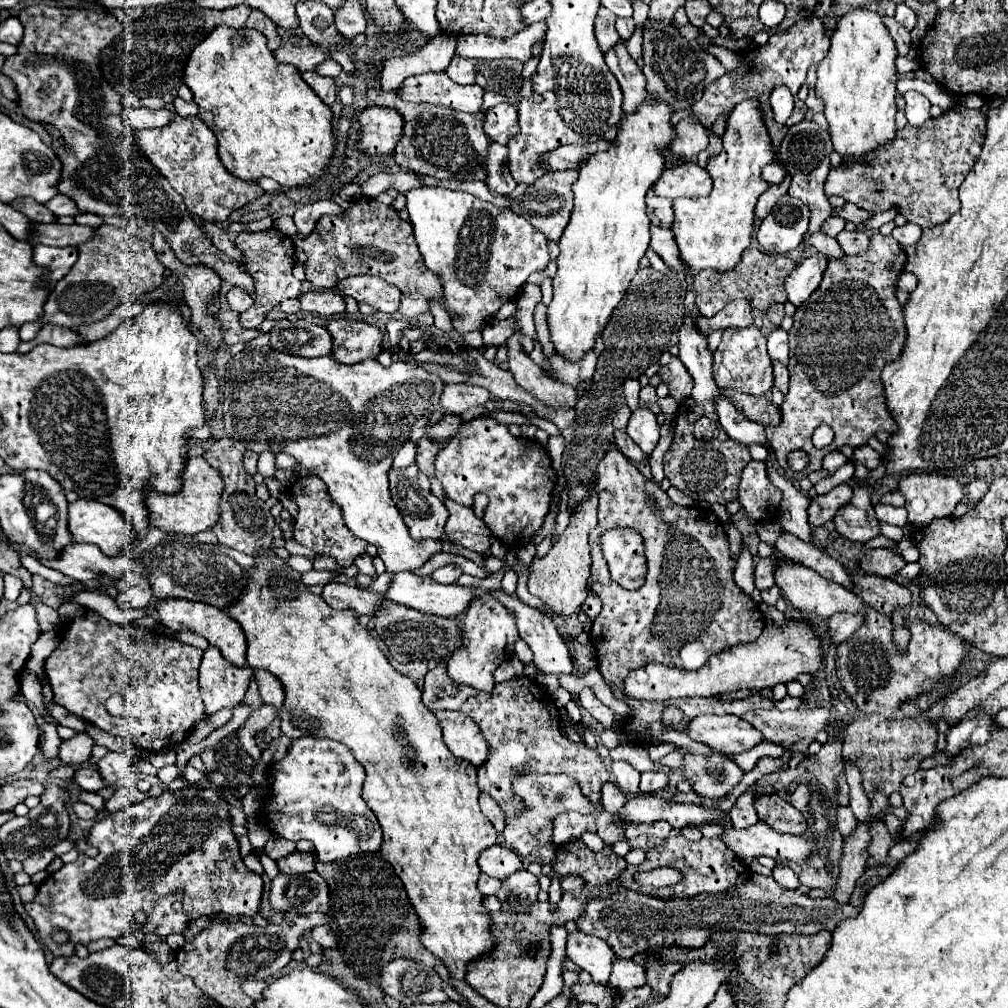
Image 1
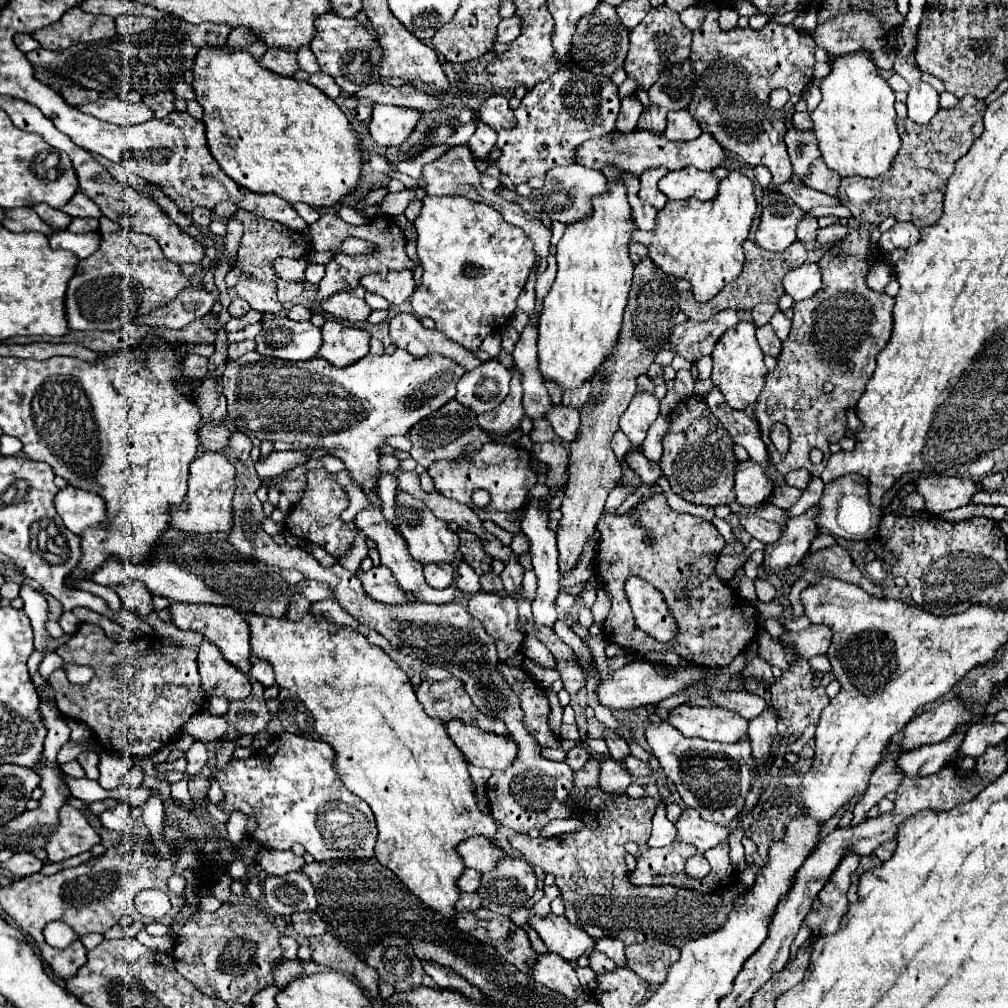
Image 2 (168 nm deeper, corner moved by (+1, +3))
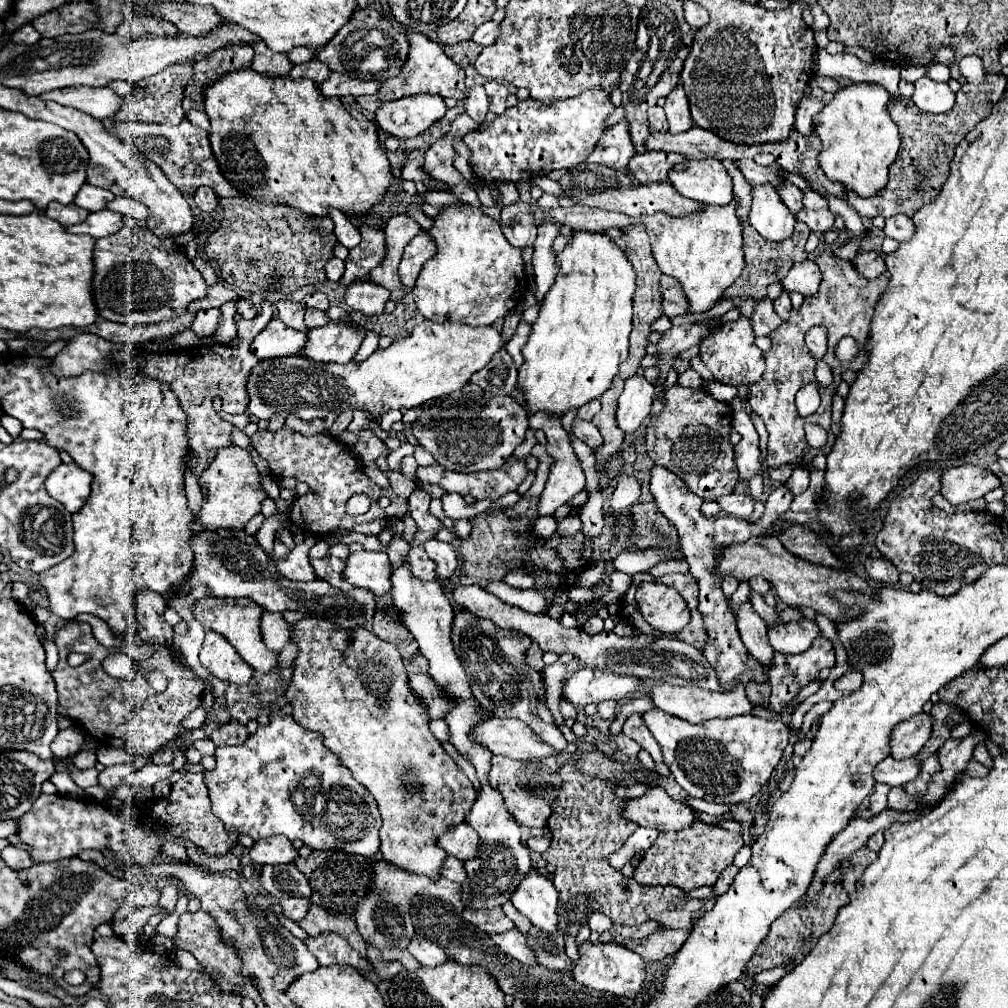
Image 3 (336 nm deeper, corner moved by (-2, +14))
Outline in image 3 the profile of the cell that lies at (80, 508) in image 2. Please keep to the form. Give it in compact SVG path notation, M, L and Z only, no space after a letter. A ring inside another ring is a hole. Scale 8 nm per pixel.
M75 462L71 464L59 464L45 480L47 492L59 500L65 510L79 512L79 508L85 504L89 490L91 490L91 480L93 476L79 468Z

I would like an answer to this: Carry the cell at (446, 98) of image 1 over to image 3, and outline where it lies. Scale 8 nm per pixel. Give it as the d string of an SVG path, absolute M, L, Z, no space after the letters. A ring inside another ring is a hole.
M329 72L327 80L317 84L319 92L325 98L341 98L341 96L363 96L363 94L375 94L381 86L381 82L363 82L363 80L351 80L345 74L339 72Z

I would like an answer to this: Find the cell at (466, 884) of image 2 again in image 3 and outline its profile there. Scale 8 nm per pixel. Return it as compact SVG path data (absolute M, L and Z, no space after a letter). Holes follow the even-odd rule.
M447 856L443 866L441 866L441 876L447 878L447 880L453 880L453 882L463 882L463 862L455 860L453 856Z

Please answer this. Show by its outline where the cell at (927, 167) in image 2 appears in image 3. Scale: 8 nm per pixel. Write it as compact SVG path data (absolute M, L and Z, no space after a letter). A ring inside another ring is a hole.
M977 56L963 58L959 62L959 68L961 74L967 78L967 84L961 86L955 106L945 114L921 112L911 100L905 98L889 100L891 120L899 128L901 148L897 160L889 170L889 184L881 194L875 194L871 198L859 198L853 192L847 192L847 202L859 212L859 216L891 218L897 214L905 214L911 218L919 208L937 198L941 186L949 176L949 164L953 160L957 144L975 128L977 122L991 114L991 108L995 106L995 102L999 102L1007 86L1007 78L1003 74L985 74L983 62Z

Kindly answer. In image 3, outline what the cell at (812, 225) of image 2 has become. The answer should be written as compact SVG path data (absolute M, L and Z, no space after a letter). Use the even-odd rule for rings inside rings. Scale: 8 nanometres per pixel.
M785 182L779 186L779 196L781 200L787 204L787 208L791 212L797 212L803 208L803 202L801 202L801 190L797 186L793 186L791 182Z

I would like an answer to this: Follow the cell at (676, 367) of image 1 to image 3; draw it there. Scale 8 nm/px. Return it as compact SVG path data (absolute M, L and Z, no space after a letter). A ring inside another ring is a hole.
M689 368L687 372L683 372L683 374L679 374L679 380L677 380L681 386L687 386L687 388L699 388L699 386L703 386L703 378L693 370L693 368Z

